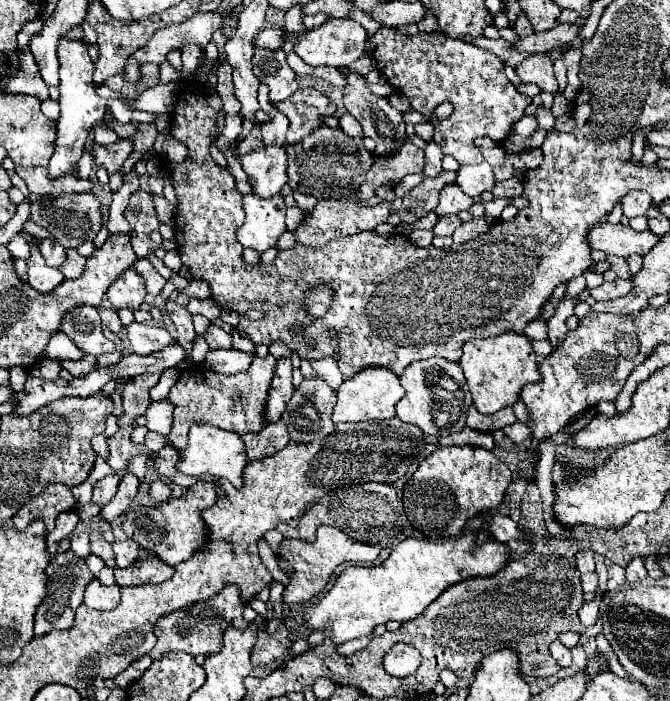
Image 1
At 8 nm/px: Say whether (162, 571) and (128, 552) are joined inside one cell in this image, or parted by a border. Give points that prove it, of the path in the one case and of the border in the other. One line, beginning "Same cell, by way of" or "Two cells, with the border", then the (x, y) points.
Two cells, with the border (117, 568), (126, 568), (130, 567), (130, 565), (133, 565), (140, 556), (139, 548)

